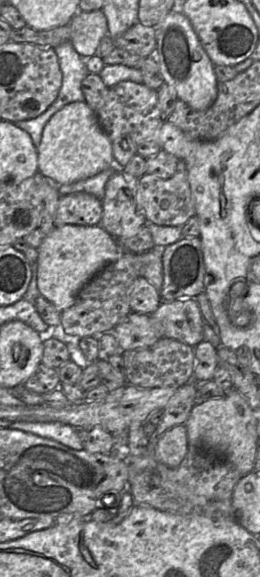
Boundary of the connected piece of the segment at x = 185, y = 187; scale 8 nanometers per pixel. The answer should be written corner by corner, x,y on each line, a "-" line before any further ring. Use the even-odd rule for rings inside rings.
180,161
177,172
170,179
161,179
148,173
140,177
137,187
137,203
143,209
147,222
160,226
183,226
196,214
185,164

